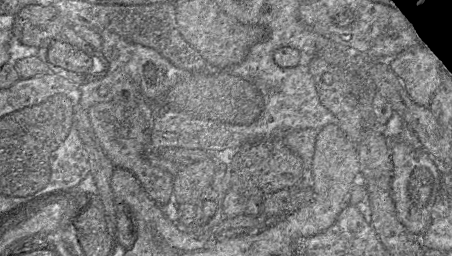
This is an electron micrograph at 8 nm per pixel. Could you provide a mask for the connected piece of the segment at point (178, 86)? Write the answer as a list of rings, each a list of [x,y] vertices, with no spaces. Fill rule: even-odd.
[[[103,29],[99,33],[102,39],[102,46],[100,52],[108,62],[108,72],[104,77],[85,83],[80,86],[80,92],[81,92],[80,106],[84,110],[89,110],[89,108],[94,104],[102,102],[110,102],[114,98],[122,94],[133,95],[136,98],[137,103],[145,102],[148,108],[149,135],[150,135],[150,142],[146,145],[145,157],[150,162],[151,165],[158,167],[164,171],[167,171],[173,176],[177,174],[181,166],[162,158],[160,156],[160,150],[163,148],[177,147],[177,148],[187,148],[187,149],[201,149],[210,154],[216,154],[218,152],[222,152],[223,150],[236,150],[240,146],[242,146],[246,141],[255,137],[282,136],[283,134],[289,132],[290,130],[304,129],[304,128],[323,128],[327,125],[337,123],[337,119],[333,115],[333,113],[330,110],[328,110],[320,101],[316,83],[314,81],[314,78],[310,72],[308,65],[299,64],[295,67],[281,67],[275,62],[274,59],[275,52],[282,47],[289,47],[289,44],[280,45],[275,49],[268,50],[265,53],[261,53],[261,49],[264,49],[268,44],[257,44],[256,46],[251,47],[246,58],[239,64],[231,65],[225,68],[218,68],[213,65],[209,65],[207,63],[204,70],[188,71],[174,66],[167,58],[165,58],[163,55],[161,55],[158,51],[156,51],[153,48],[129,42],[123,37],[119,36],[118,34],[109,31],[107,29]]]

